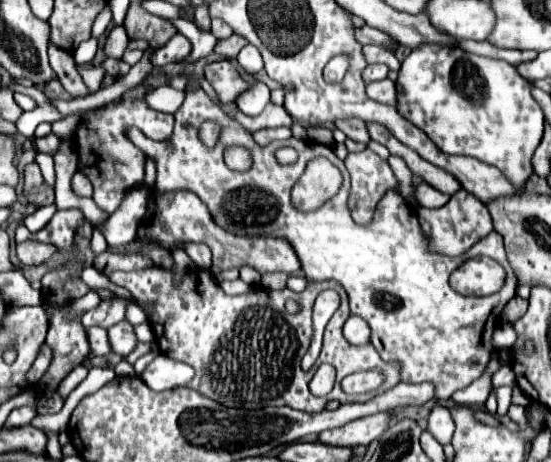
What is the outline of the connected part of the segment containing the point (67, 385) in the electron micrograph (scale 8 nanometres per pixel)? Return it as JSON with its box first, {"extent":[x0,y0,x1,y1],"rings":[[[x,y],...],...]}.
{"extent":[59,366,89,398],"rings":[[[85,366],[75,368],[75,370],[73,370],[73,372],[71,372],[71,374],[69,374],[69,376],[67,376],[67,378],[65,378],[61,384],[59,384],[59,392],[61,392],[61,394],[67,398],[67,396],[69,396],[69,392],[71,392],[75,386],[79,386],[79,384],[85,380],[88,372],[89,370]]]}

